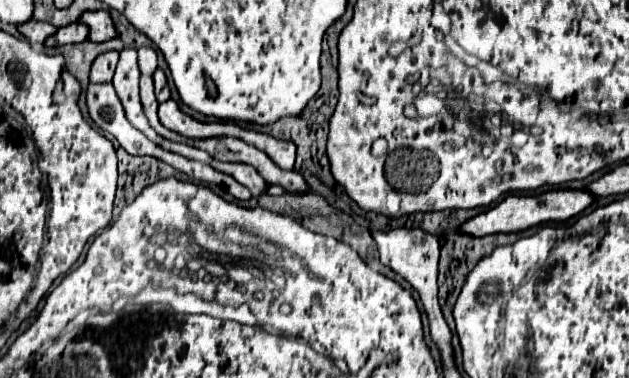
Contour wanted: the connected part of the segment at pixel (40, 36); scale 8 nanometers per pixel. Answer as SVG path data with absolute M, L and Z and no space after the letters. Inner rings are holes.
M28 20L24 24L18 24L18 32L22 36L26 36L30 42L44 42L48 36L52 36L56 32L56 28L50 22Z

